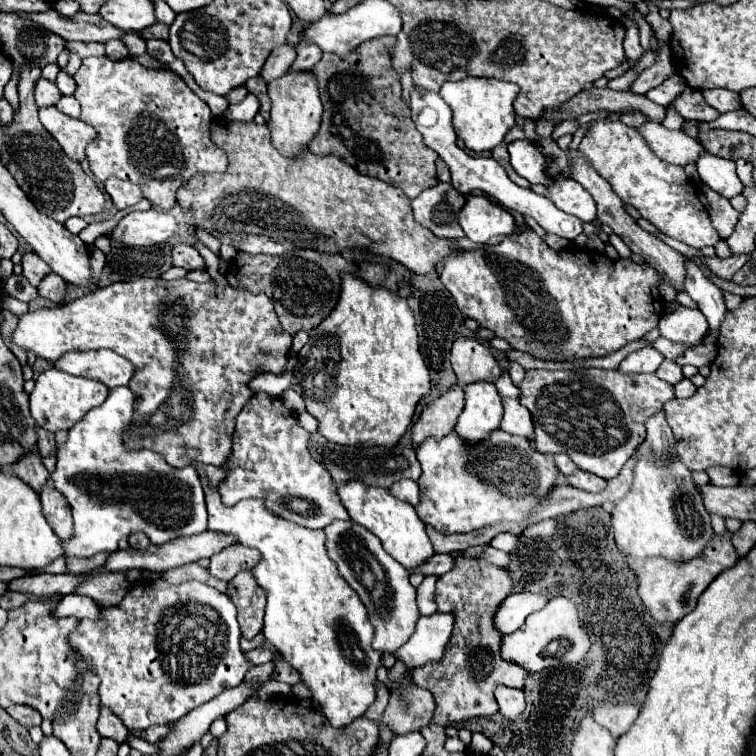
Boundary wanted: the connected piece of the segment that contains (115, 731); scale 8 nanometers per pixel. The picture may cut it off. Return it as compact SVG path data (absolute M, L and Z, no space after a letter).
M104 706L100 707L100 719L98 719L96 727L101 737L114 739L116 743L122 743L128 735L128 729L120 723L120 719Z

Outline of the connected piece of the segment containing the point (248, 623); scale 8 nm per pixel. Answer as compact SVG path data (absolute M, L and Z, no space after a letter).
M250 571L238 573L228 583L228 597L238 609L238 623L244 637L254 637L262 631L264 607L266 607L266 591L254 581Z

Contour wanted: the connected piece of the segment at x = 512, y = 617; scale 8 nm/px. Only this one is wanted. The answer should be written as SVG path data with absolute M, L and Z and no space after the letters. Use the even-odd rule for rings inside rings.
M512 593L502 601L502 607L498 607L498 613L494 613L494 627L502 635L508 635L516 631L530 613L542 609L546 601L548 597L536 595L536 593Z

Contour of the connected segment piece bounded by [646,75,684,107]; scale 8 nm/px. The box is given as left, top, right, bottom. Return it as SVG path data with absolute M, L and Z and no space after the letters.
M672 75L672 77L668 77L664 83L660 83L658 87L650 89L650 91L646 93L646 97L648 97L650 101L658 103L658 105L668 107L668 105L682 93L682 89L684 89L682 77L680 77L680 75Z

